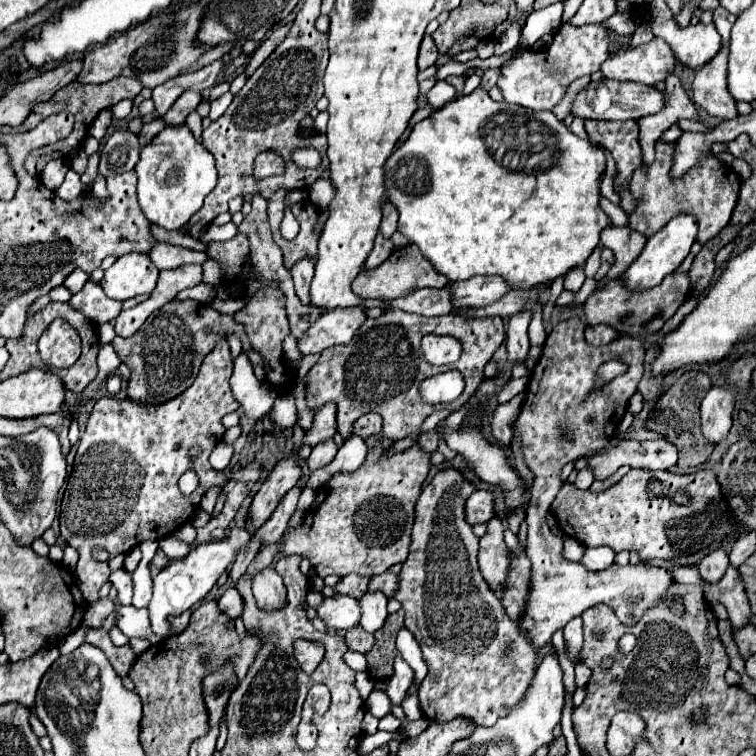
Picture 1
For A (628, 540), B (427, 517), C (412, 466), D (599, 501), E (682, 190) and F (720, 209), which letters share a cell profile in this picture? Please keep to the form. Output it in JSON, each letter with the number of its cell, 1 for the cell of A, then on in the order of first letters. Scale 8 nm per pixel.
{"A":1,"B":2,"C":3,"D":1,"E":4,"F":4}

